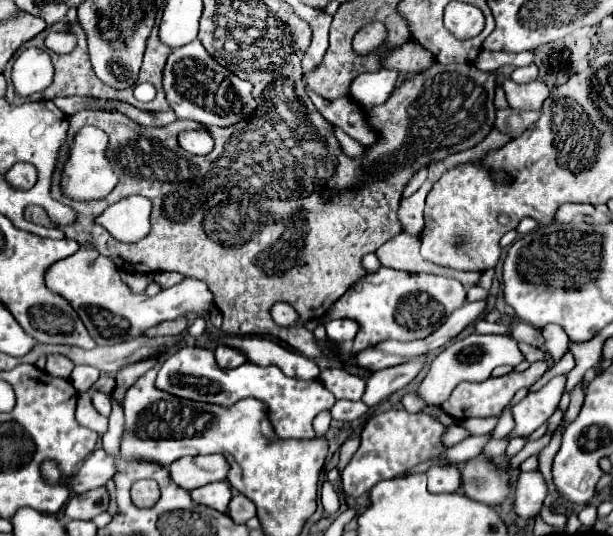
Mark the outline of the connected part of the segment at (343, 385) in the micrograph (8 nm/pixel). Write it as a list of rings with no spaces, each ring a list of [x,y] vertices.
[[[342,367],[324,369],[320,373],[320,381],[330,393],[334,393],[336,399],[350,399],[350,401],[360,401],[366,387],[366,381],[360,375],[348,373]]]

